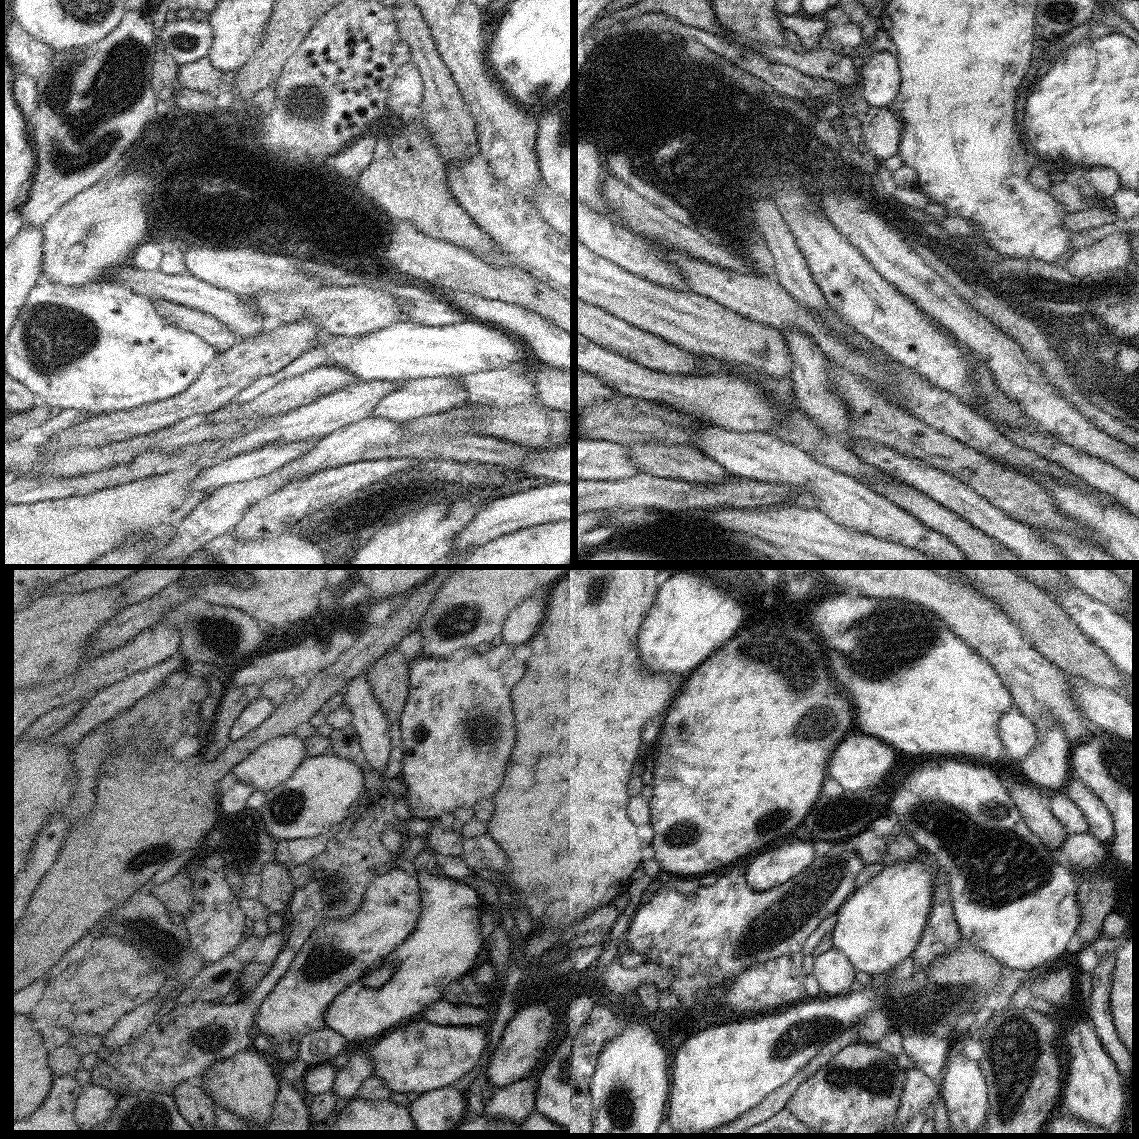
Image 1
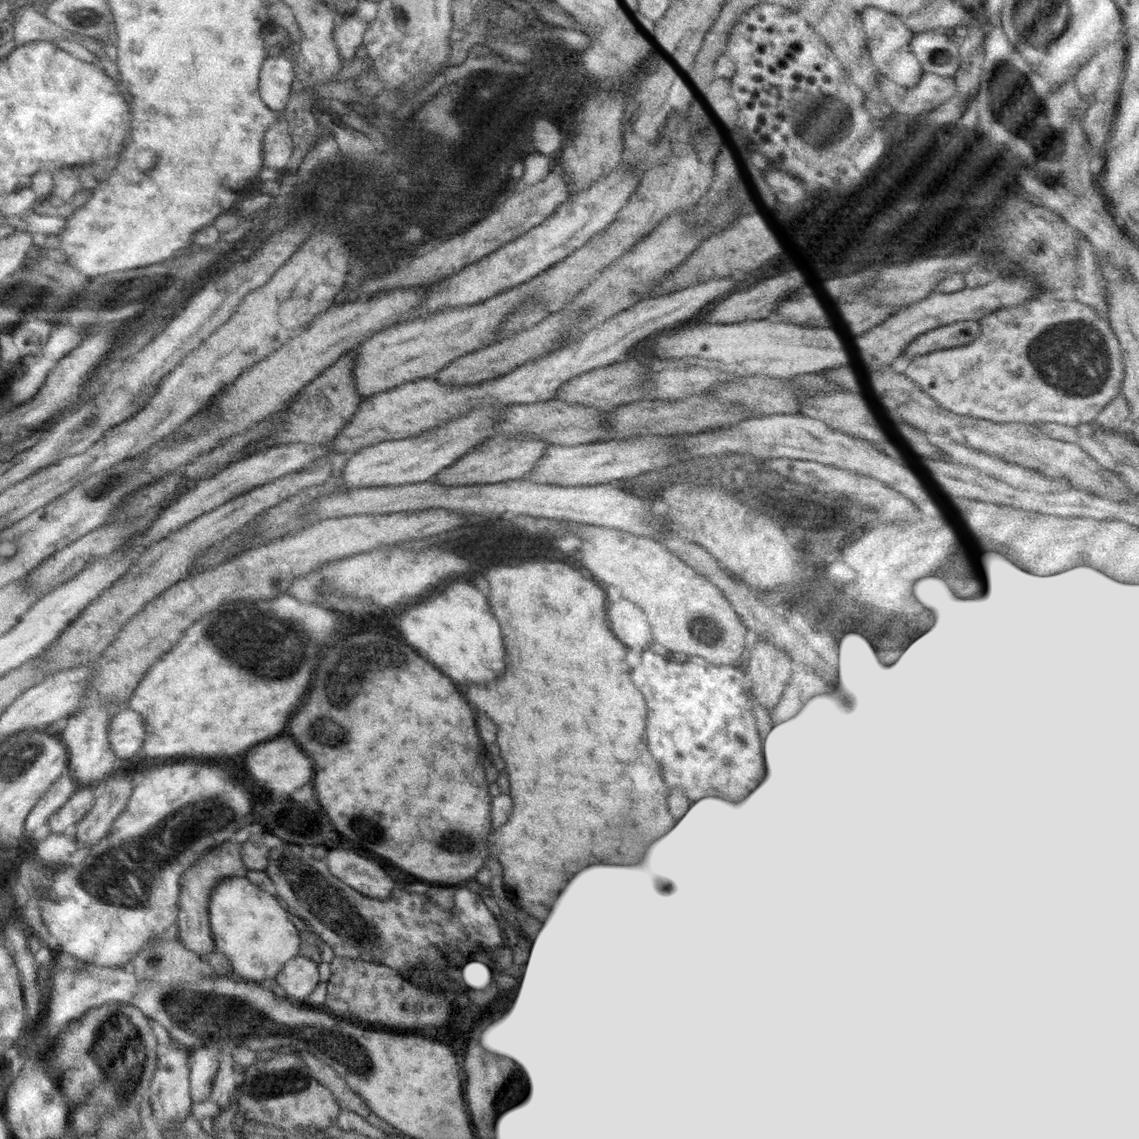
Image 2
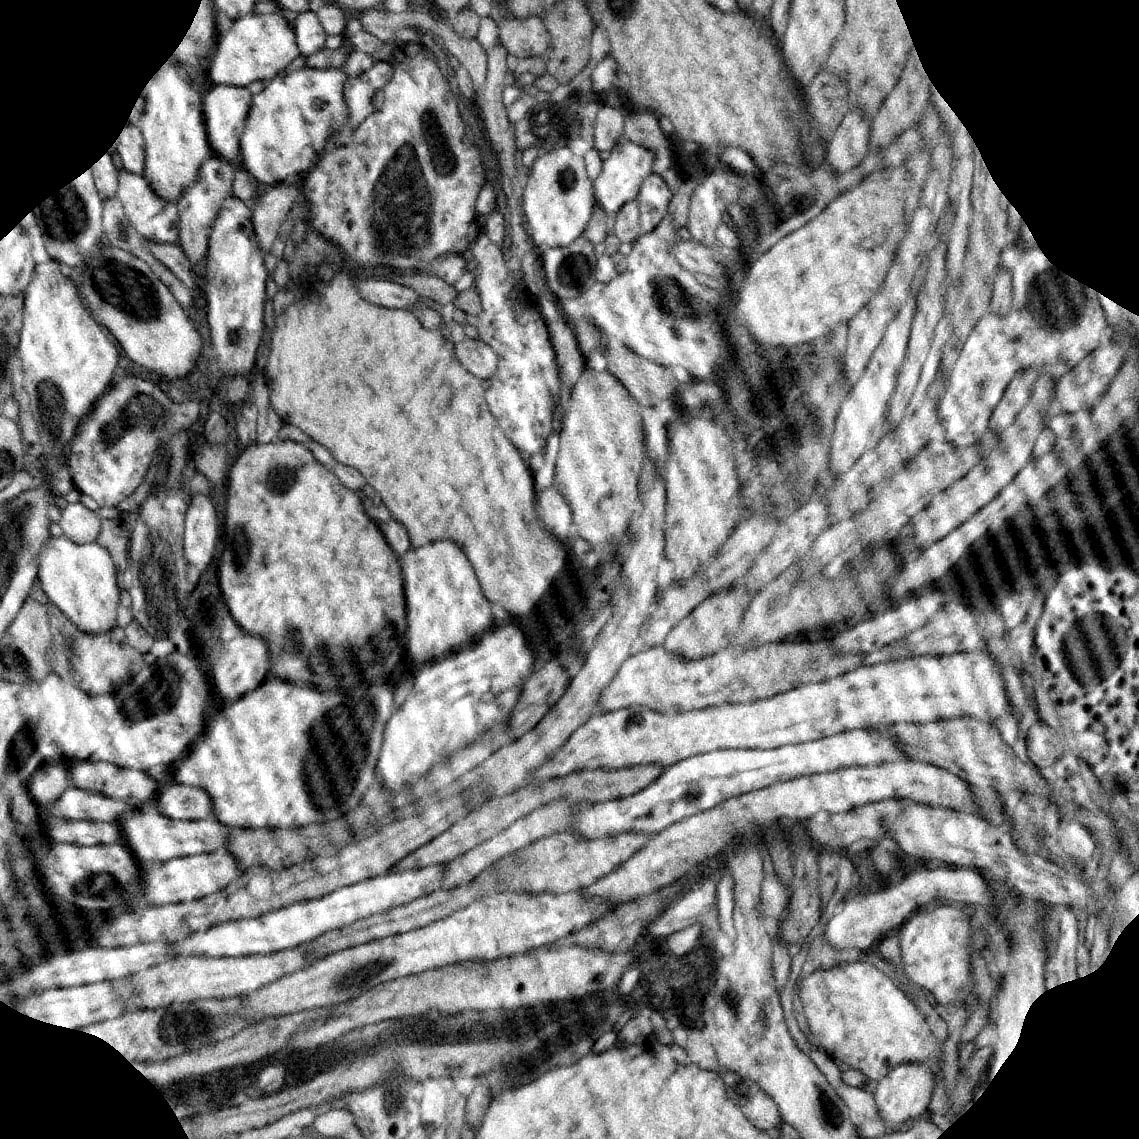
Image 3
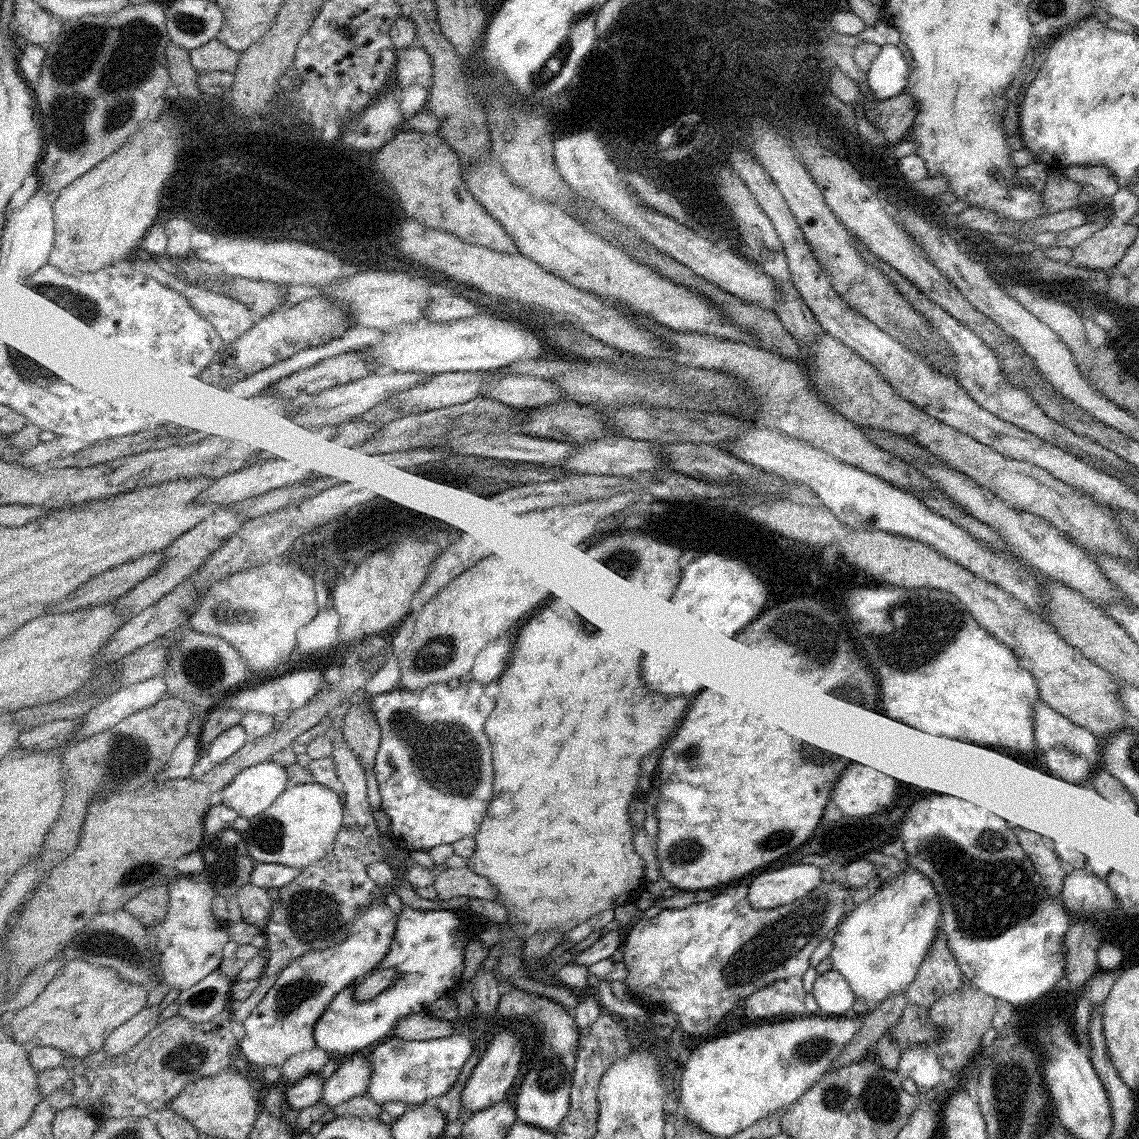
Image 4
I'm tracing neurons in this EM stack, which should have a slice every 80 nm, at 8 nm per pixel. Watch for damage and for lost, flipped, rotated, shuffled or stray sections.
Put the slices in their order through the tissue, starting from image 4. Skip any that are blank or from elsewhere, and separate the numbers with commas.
4, 1, 2, 3

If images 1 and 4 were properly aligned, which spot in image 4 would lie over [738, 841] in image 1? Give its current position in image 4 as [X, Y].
[737, 863]

